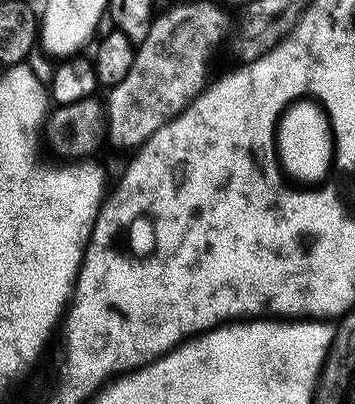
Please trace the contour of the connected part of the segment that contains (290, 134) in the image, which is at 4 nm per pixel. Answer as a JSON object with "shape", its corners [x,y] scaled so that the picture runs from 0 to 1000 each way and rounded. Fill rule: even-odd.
{"shape":[[[876,245],[862,255],[823,255],[775,324],[775,356],[783,361],[786,406],[823,450],[887,463],[921,446],[938,416],[944,354],[921,277],[896,250]],[[831,290],[845,290],[845,300],[831,300]]]}

